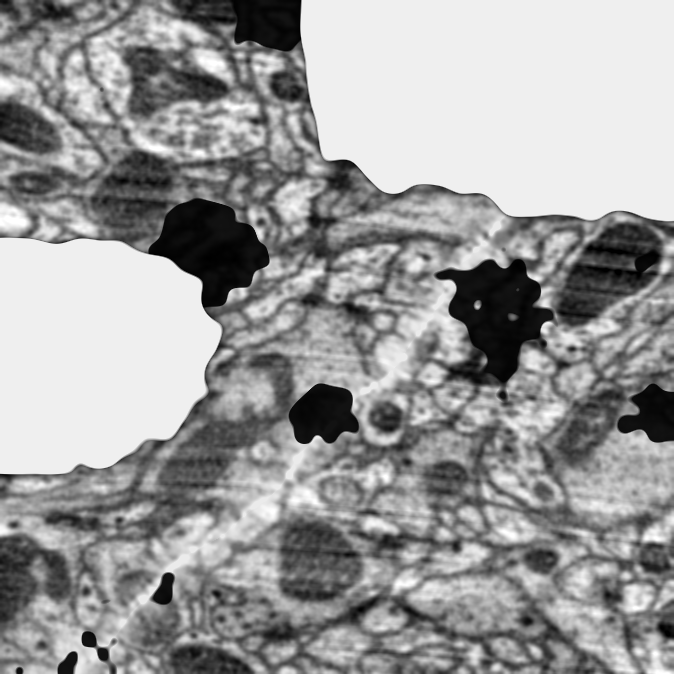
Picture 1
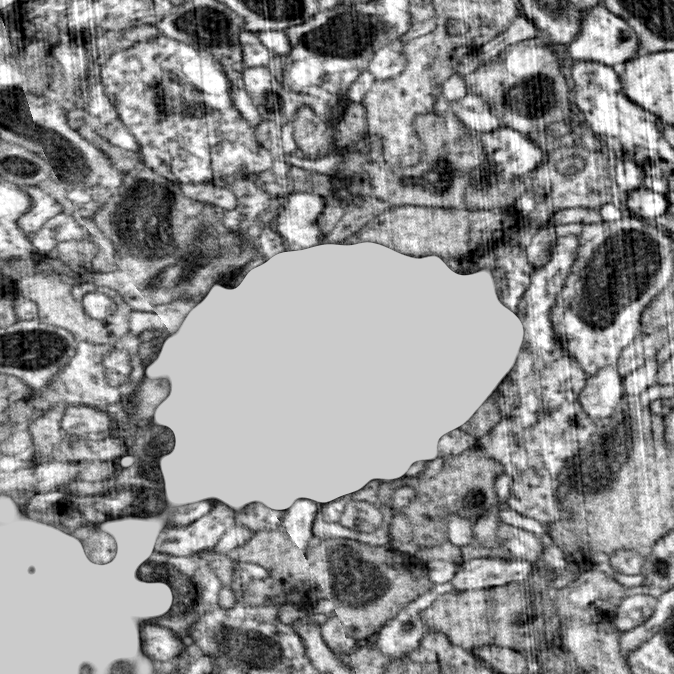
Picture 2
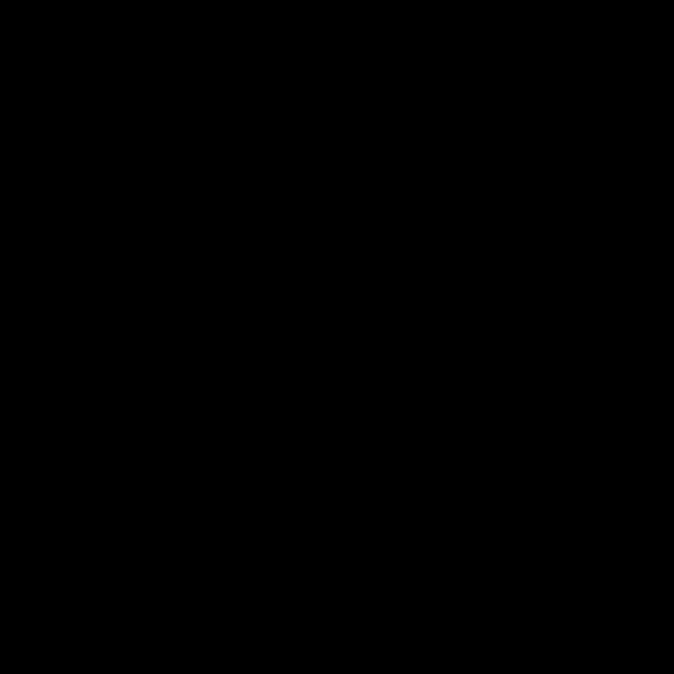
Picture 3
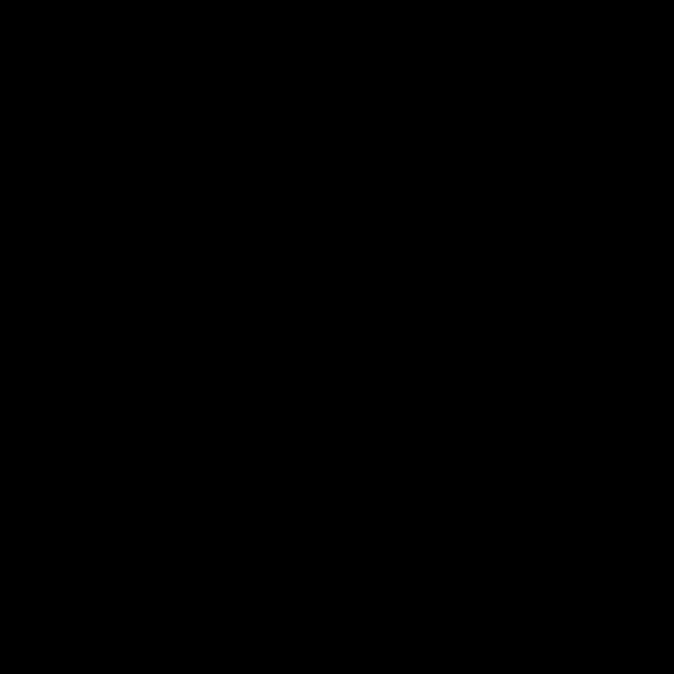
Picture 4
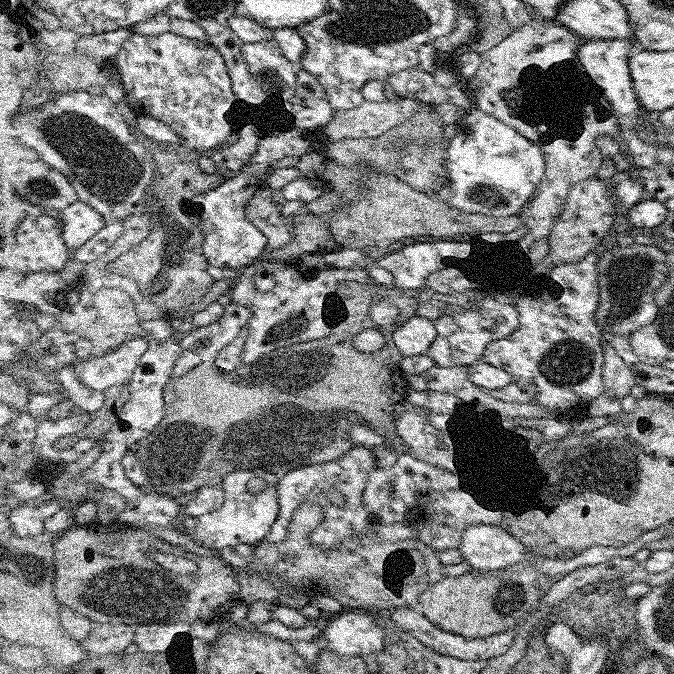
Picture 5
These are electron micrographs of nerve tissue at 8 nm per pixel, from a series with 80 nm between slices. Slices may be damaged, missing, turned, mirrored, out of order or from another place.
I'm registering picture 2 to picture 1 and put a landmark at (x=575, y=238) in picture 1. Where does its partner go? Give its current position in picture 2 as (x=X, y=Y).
(x=583, y=240)

